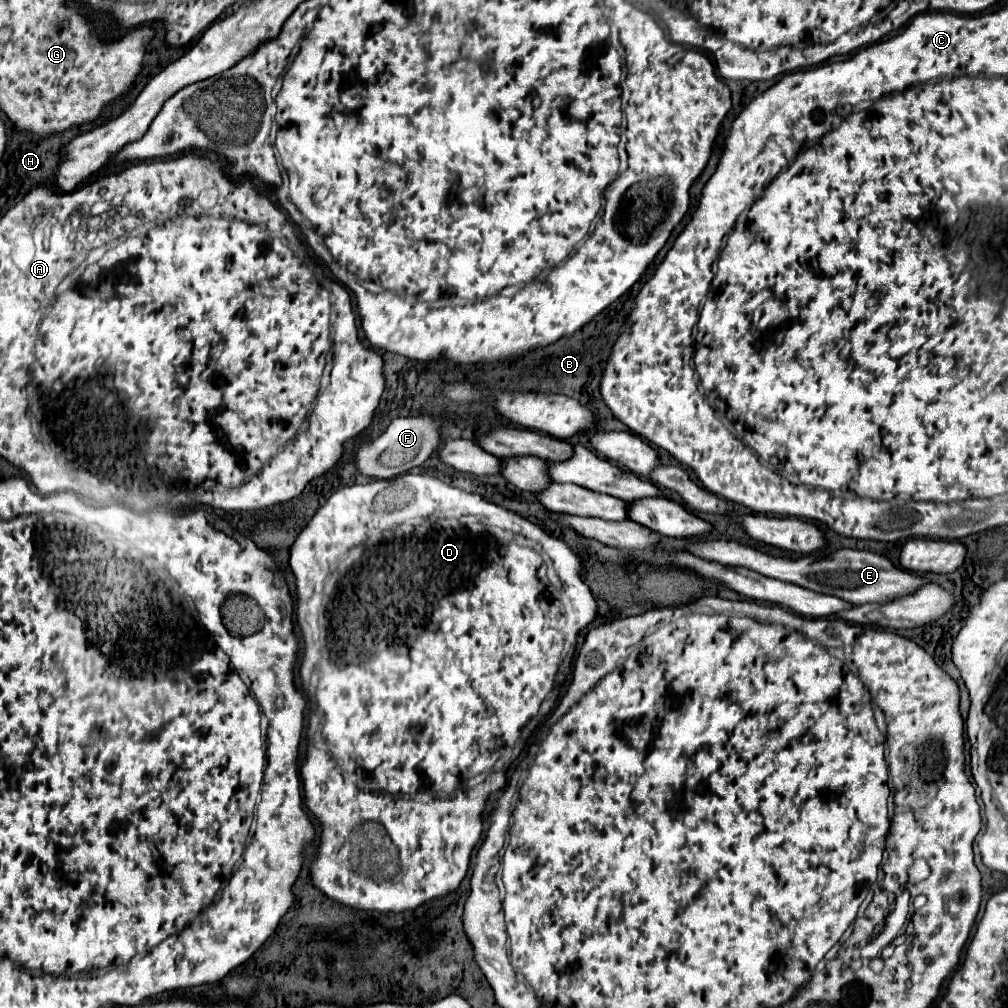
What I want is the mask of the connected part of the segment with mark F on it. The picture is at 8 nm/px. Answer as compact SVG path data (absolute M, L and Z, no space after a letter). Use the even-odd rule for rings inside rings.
M428 416L418 418L396 418L392 424L376 438L360 442L354 448L354 464L360 474L368 478L396 478L404 472L408 472L414 466L420 466L436 448L440 446L438 440L438 426Z

